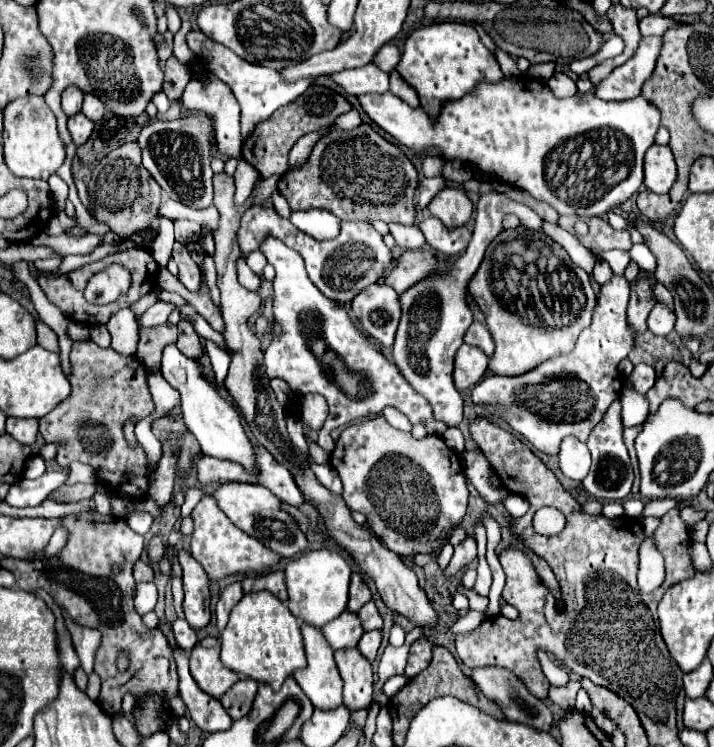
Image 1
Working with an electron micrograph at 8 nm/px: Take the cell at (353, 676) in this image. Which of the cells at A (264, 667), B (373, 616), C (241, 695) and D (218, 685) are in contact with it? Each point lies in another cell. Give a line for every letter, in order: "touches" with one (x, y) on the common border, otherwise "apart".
A: apart
B: apart
C: apart
D: apart

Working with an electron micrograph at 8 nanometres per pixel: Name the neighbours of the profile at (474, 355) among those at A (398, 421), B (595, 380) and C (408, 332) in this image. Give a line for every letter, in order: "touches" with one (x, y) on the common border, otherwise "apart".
A: apart
B: touches (480, 380)
C: touches (453, 369)

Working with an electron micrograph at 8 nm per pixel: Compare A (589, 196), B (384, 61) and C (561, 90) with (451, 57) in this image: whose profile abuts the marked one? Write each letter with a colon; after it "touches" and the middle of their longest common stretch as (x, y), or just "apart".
A: touches (456, 99)
B: touches (400, 59)
C: apart

